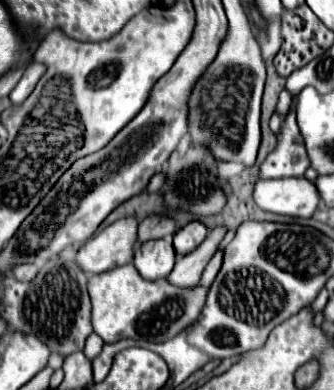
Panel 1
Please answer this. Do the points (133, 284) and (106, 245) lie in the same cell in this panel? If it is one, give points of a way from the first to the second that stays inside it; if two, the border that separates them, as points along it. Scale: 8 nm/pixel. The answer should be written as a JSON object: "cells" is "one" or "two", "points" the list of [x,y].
{"cells":"two","points":[[88,277],[133,263]]}

